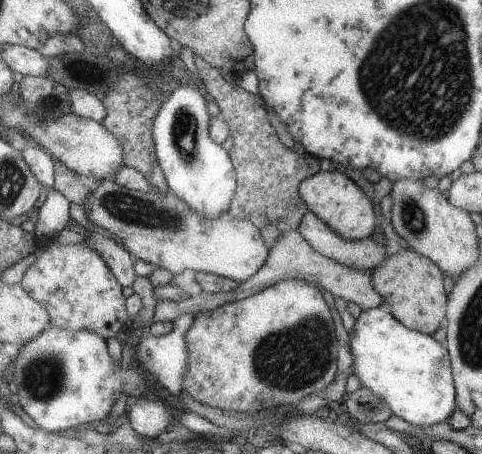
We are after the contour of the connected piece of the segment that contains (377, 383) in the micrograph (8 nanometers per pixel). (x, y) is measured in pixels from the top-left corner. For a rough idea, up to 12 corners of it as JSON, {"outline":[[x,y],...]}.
{"outline":[[362,310],[351,374],[413,426],[456,409],[447,349]]}

